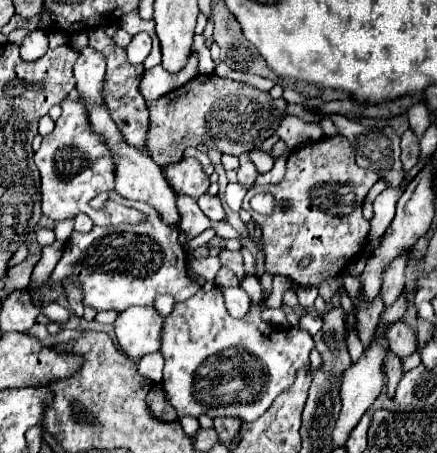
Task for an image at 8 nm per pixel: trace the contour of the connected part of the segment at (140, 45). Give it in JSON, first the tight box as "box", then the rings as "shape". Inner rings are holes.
{"box":[126,33,150,65],"shape":[[[138,33],[138,35],[134,35],[132,37],[132,41],[130,41],[130,45],[126,47],[126,55],[128,55],[128,61],[132,63],[132,65],[136,65],[136,63],[144,63],[144,59],[148,57],[148,53],[150,53],[150,35],[148,33]]]}

